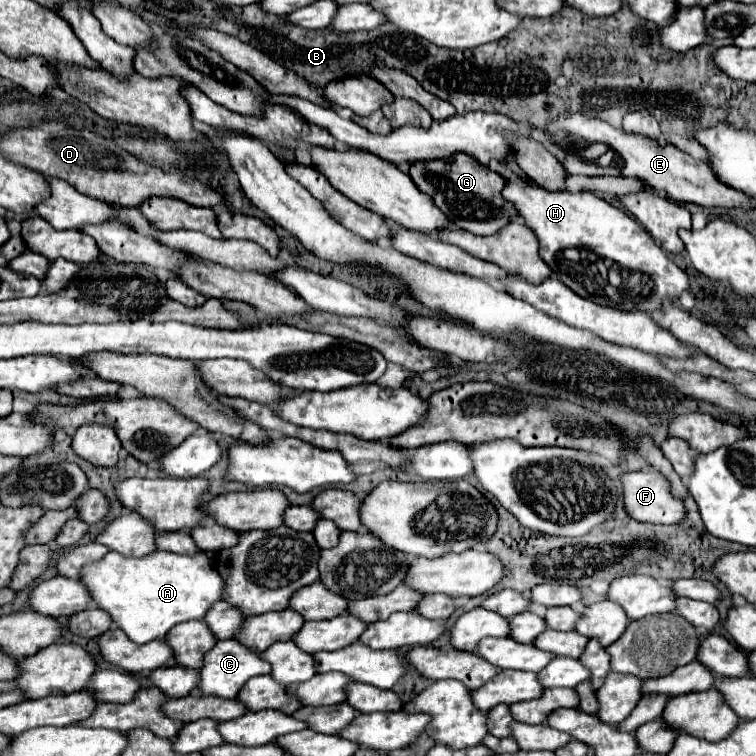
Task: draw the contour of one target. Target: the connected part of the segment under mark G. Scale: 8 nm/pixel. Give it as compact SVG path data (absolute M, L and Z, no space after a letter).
M455 154L451 160L411 162L407 174L415 182L415 186L423 194L427 194L435 202L435 206L449 218L453 228L469 230L477 236L489 236L517 218L513 206L505 202L499 192L505 186L505 180L497 172L479 164L469 154Z

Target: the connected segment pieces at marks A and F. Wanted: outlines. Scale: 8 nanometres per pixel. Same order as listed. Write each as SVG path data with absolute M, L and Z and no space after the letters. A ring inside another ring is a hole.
M109 552L105 560L85 566L81 580L91 590L95 604L107 610L113 622L137 644L165 638L179 622L205 618L211 606L225 596L225 580L205 552L195 556L157 552L149 558L125 558Z
M657 470L623 474L627 512L649 524L679 524L685 520L685 502L671 494L671 482Z

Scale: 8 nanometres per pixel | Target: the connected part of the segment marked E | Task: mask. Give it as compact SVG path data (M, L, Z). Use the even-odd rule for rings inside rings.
M563 112L561 118L551 120L545 130L549 134L567 134L567 136L577 134L577 142L583 140L587 144L595 144L595 142L607 144L611 150L617 152L617 158L621 160L621 168L619 168L621 176L639 176L647 186L651 186L657 192L665 192L671 200L693 202L705 208L711 206L751 208L753 206L753 202L745 194L717 182L713 170L709 170L709 166L703 160L695 160L693 156L677 150L671 144L659 144L649 136L631 134L625 132L623 128L613 128L605 120L591 120L587 114L581 112Z

